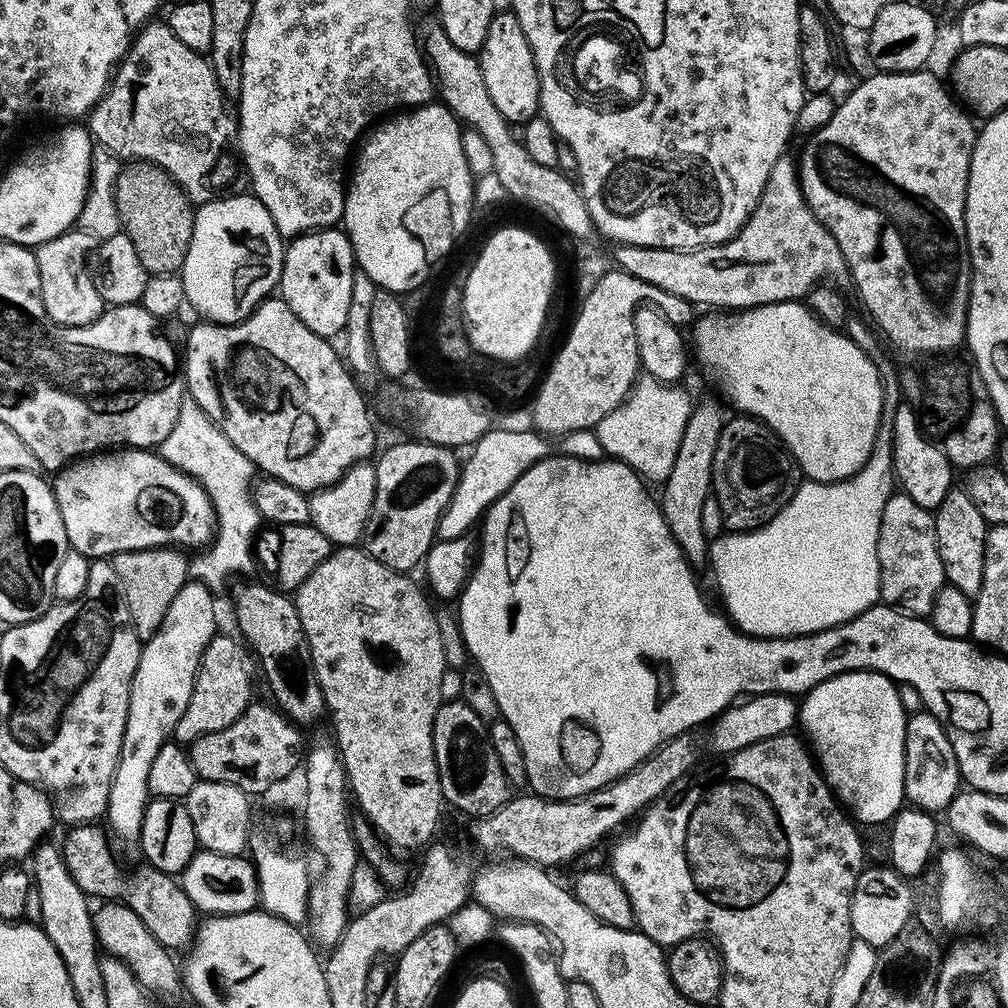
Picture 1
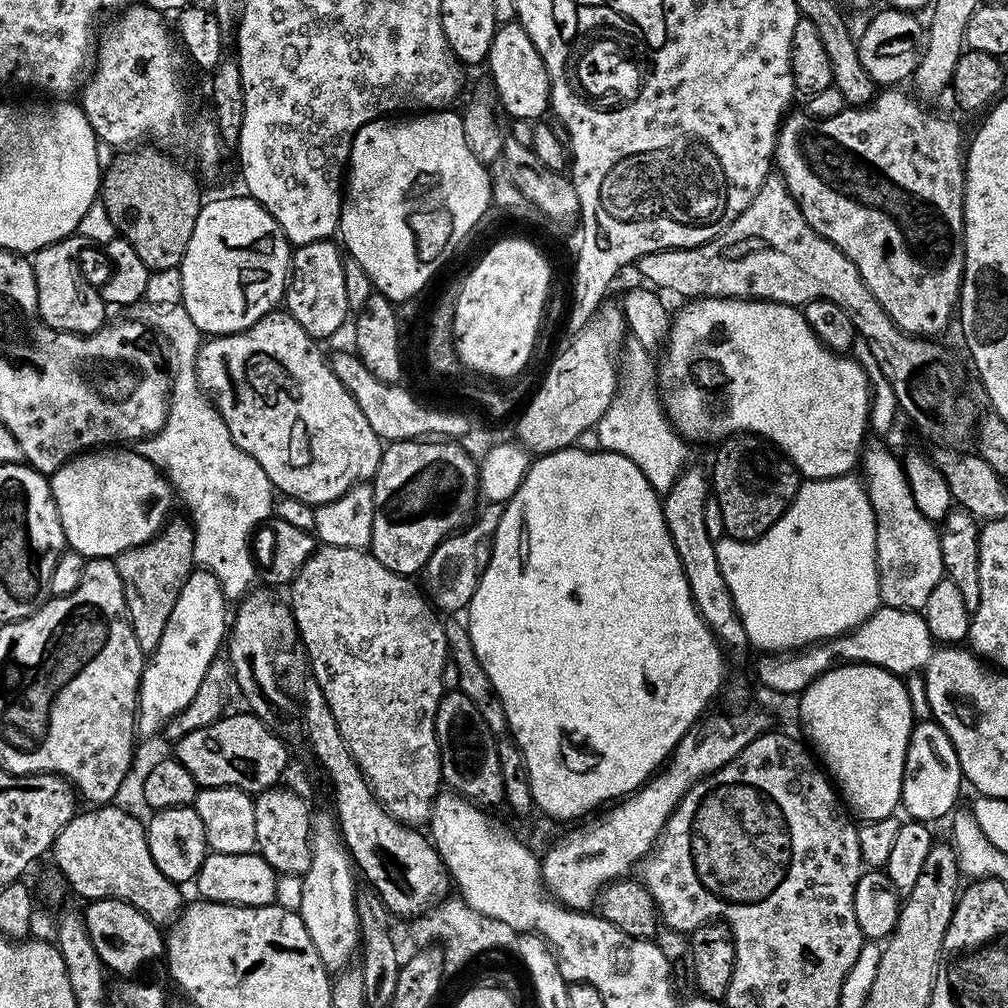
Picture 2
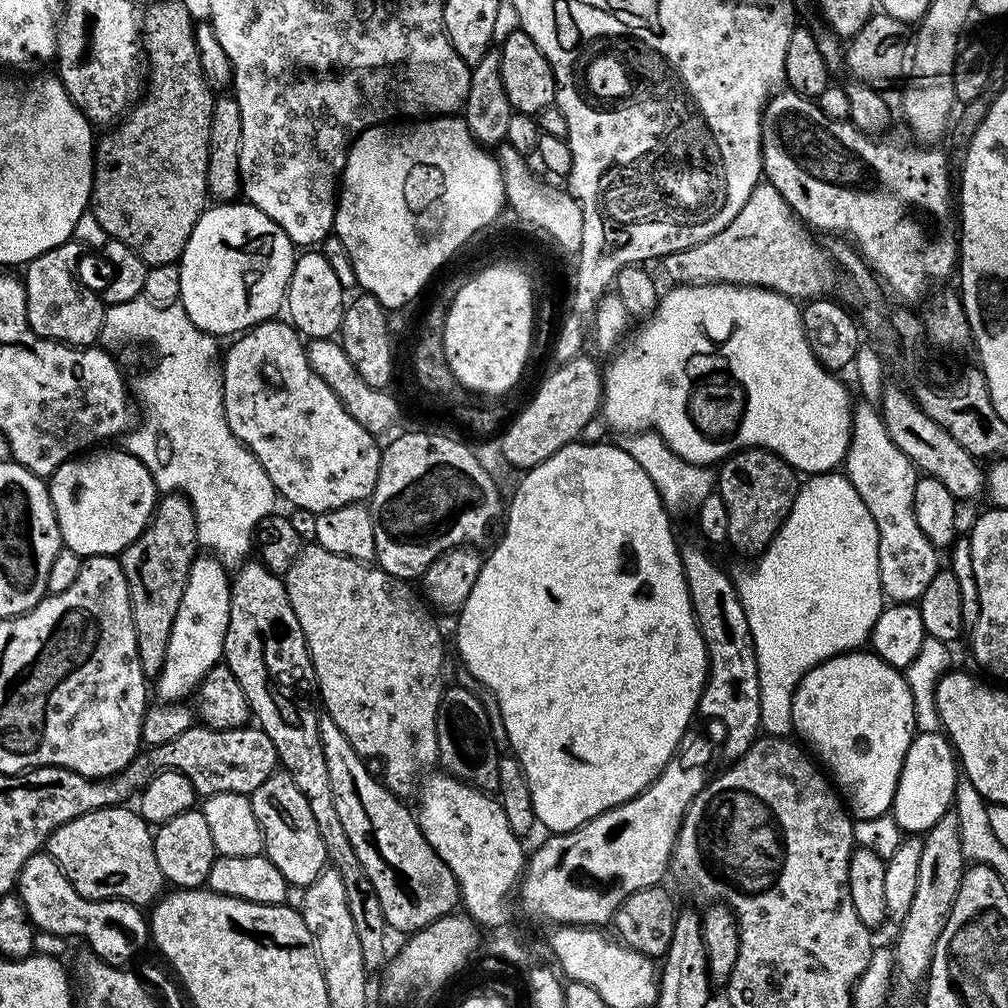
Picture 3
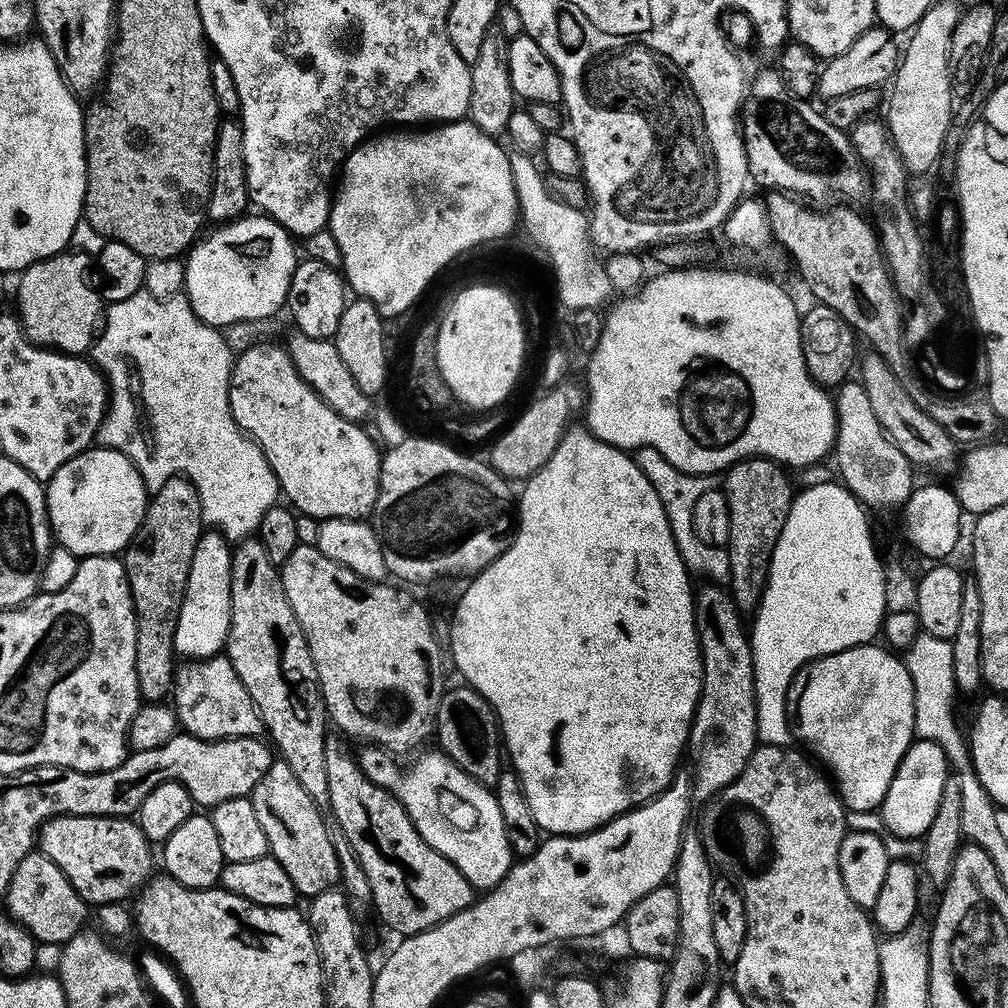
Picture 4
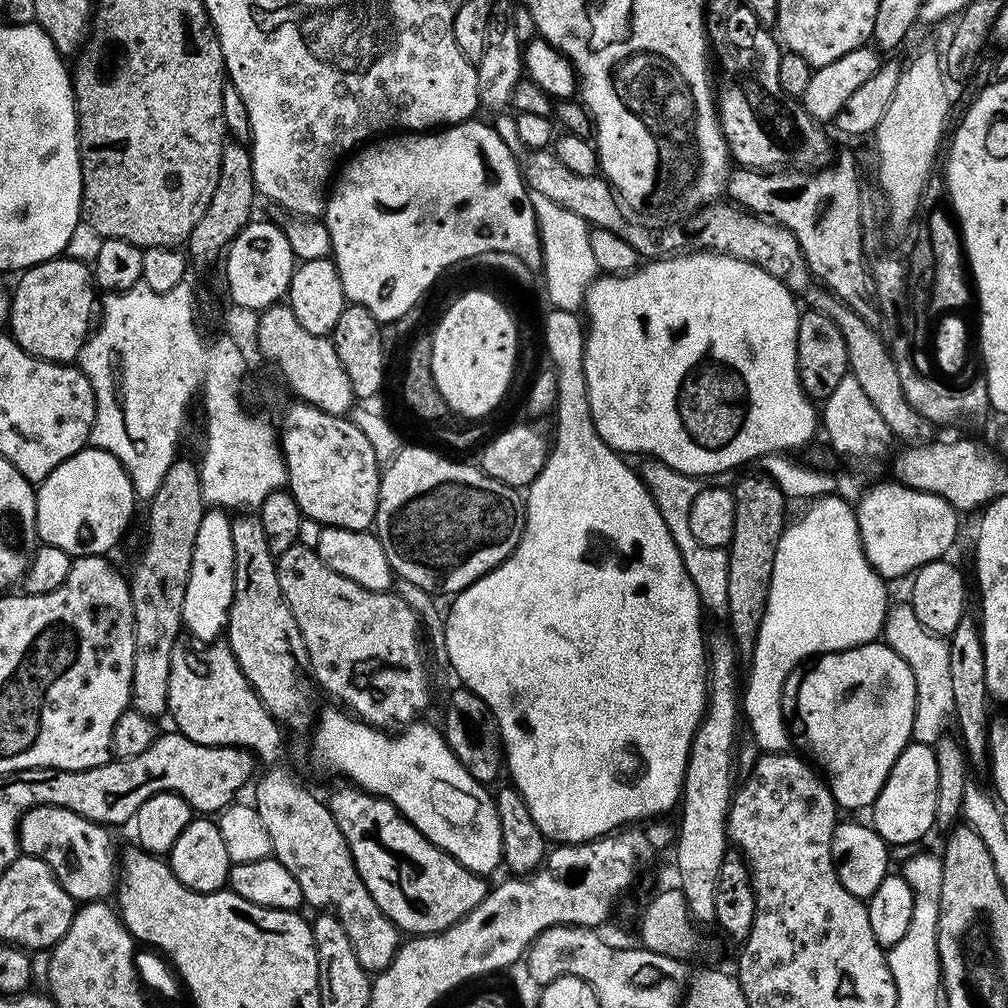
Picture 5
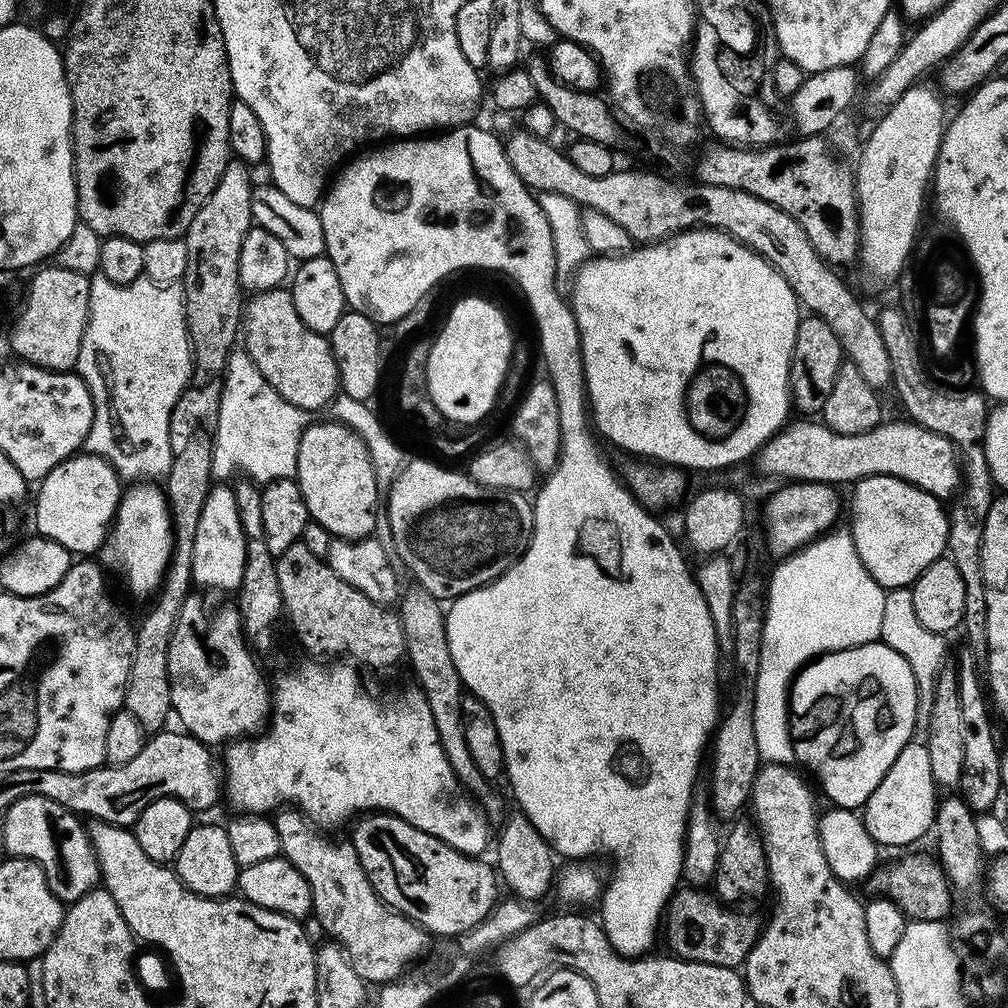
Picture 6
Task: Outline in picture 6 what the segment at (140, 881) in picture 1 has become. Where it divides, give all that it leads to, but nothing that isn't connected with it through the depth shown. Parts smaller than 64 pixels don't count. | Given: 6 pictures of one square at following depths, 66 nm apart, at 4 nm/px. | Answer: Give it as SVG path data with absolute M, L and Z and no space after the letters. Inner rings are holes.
M20 796L6 810L2 818L4 824L4 848L9 857L20 856L23 860L33 860L44 868L46 882L50 890L65 905L70 905L78 898L101 883L100 864L92 849L87 827L77 813L63 808L45 796Z

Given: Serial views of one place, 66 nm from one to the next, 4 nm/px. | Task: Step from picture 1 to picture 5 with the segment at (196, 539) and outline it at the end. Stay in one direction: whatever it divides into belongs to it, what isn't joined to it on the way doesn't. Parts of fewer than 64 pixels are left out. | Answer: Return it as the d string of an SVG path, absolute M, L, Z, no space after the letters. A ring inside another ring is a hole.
M89 446L66 458L36 488L36 539L41 545L62 550L67 556L103 556L124 536L138 497L122 462L104 449Z

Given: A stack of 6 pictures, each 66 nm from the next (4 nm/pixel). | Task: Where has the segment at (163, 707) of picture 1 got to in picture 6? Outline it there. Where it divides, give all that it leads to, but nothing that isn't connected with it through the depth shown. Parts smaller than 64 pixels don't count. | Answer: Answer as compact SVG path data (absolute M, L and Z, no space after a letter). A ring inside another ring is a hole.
M217 483L202 502L202 515L198 517L198 534L194 534L194 558L192 559L192 583L197 589L213 588L216 592L235 593L242 582L242 570L246 566L246 544L238 502L227 483Z

